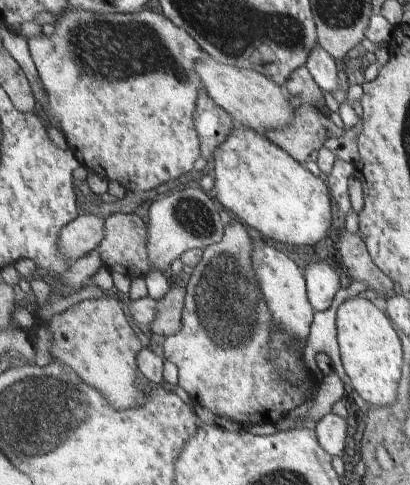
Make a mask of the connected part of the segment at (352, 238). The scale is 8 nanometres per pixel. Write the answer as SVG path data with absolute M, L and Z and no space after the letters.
M344 226L340 229L340 252L345 270L353 280L362 282L365 288L382 295L382 297L377 297L376 302L386 314L384 304L394 295L392 280L383 274L372 259L368 246L360 237L359 231L356 234L350 234L345 231Z

